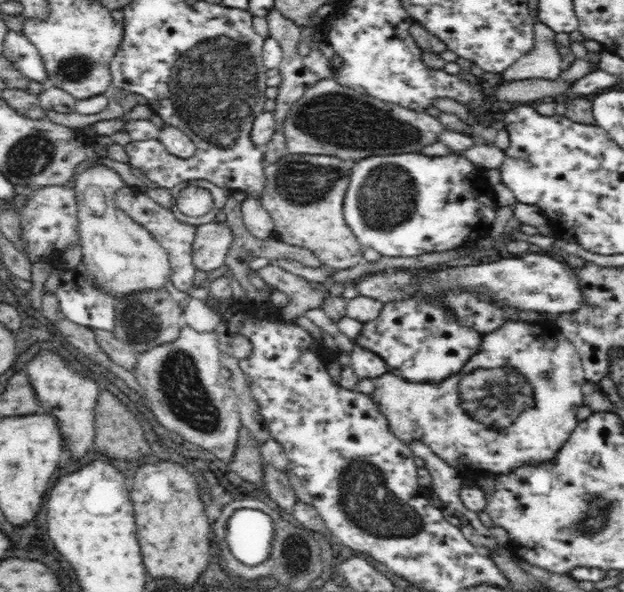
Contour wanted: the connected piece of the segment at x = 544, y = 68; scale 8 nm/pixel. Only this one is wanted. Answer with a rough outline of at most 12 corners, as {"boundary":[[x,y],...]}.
{"boundary":[[536,20],[534,48],[499,75],[498,84],[558,80],[555,31]]}

